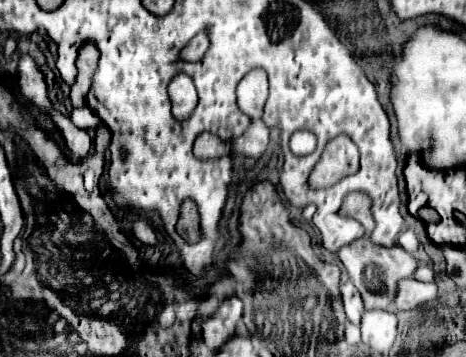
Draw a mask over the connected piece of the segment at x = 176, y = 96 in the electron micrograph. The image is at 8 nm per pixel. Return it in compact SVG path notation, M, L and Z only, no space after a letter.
M179 73L175 77L175 81L171 81L169 85L169 99L173 103L173 117L175 119L187 119L189 113L195 109L197 105L197 93L195 93L195 85L191 81L189 75Z

